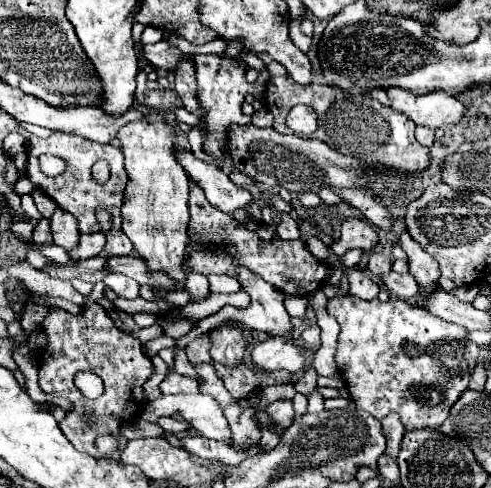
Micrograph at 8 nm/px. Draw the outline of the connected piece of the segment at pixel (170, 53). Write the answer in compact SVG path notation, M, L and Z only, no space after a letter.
M165 40L157 44L145 44L143 46L143 56L149 60L151 66L163 68L163 70L175 70L177 60L183 56L177 48L169 46Z

